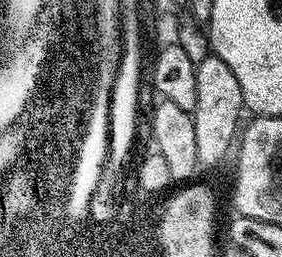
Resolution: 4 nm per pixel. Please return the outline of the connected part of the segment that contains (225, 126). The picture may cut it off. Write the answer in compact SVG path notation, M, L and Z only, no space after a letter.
M213 54L207 55L196 65L196 106L192 113L194 129L196 130L196 158L203 169L216 167L225 158L226 151L229 148L231 151L240 132L238 119L241 118L242 112L244 113L242 91L240 90L240 82L236 82L236 74L232 74L232 70L228 70L228 66L220 57Z

